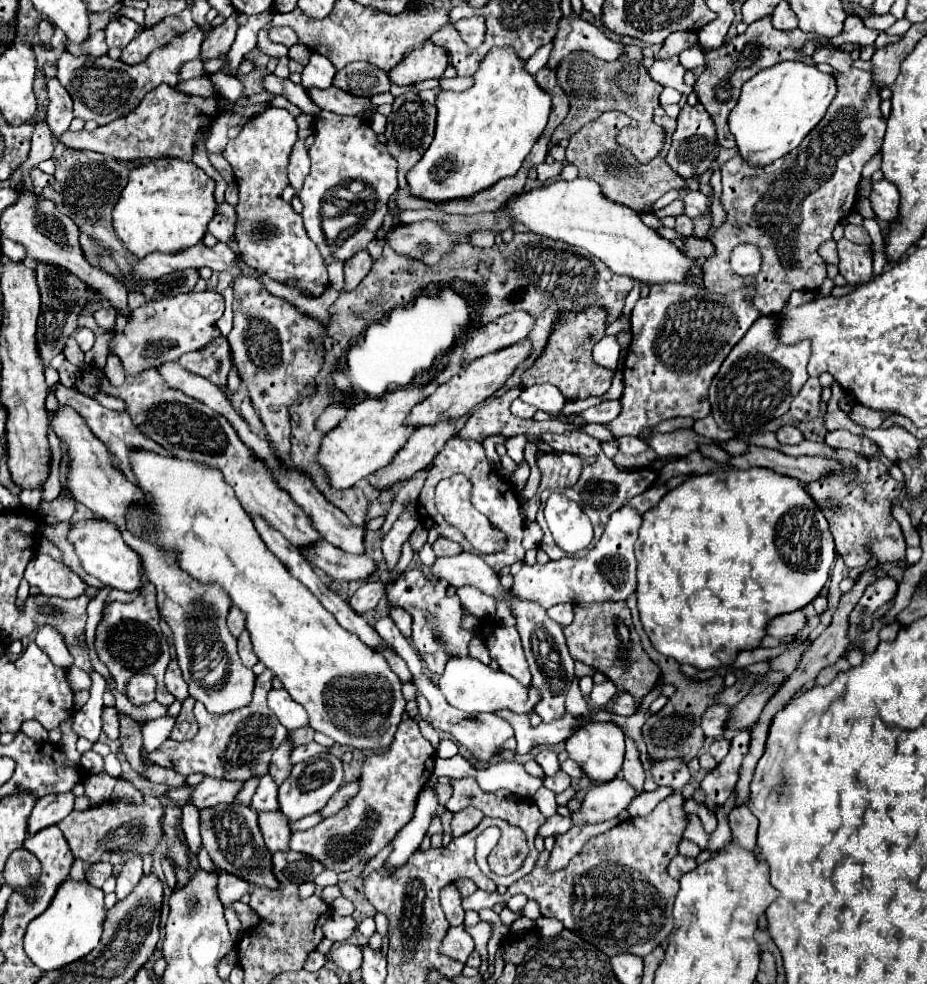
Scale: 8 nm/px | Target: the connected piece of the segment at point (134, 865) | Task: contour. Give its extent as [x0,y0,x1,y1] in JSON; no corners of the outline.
[115,856,143,900]

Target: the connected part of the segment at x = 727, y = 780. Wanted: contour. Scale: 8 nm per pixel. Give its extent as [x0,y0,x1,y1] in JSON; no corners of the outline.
[699,730,749,810]

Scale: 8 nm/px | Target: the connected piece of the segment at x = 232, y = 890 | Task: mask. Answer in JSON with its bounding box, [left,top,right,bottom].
[217,872,249,904]

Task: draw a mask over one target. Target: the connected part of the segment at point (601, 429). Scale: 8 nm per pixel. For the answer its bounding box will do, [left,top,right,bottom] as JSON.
[583,423,611,440]

